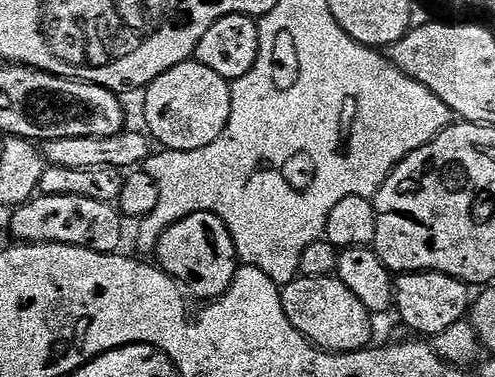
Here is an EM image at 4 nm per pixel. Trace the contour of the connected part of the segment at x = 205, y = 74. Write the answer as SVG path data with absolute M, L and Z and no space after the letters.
M194 59L165 71L165 75L147 86L142 97L146 132L158 144L160 141L163 149L197 151L209 147L209 143L217 140L229 123L231 82Z

